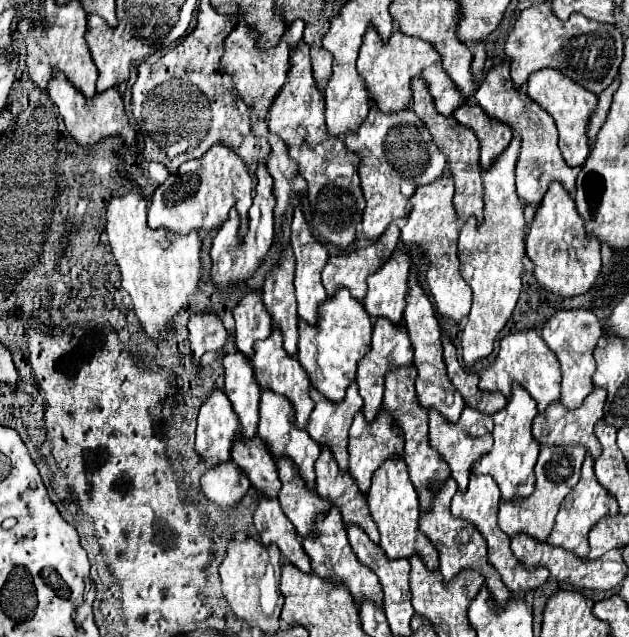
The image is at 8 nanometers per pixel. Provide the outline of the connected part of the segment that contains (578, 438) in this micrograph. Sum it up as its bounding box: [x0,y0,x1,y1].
[533,388,607,458]

